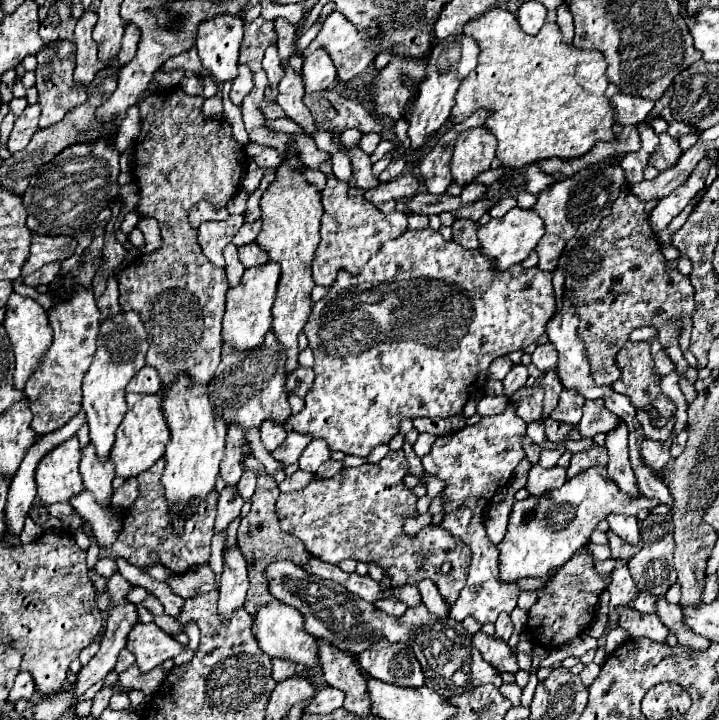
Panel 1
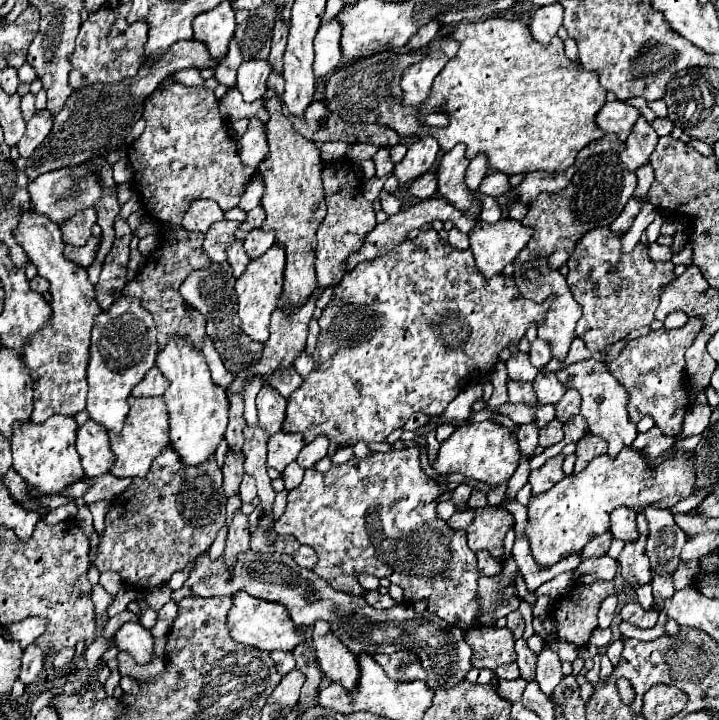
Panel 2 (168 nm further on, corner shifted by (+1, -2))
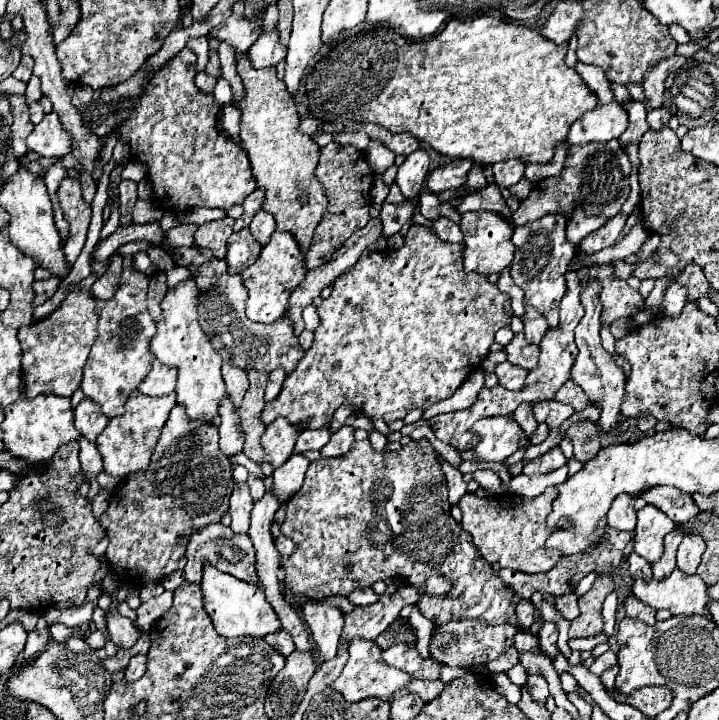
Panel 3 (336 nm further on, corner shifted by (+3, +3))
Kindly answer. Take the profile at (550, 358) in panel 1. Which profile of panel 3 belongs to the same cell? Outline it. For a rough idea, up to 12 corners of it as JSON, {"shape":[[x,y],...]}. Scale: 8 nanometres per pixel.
{"shape":[[525,305],[525,337],[539,345],[547,333],[547,321]]}

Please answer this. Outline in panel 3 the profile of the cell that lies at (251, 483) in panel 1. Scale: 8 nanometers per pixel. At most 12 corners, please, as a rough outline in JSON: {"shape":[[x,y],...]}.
{"shape":[[255,475],[247,477],[253,501],[265,495],[263,481]]}

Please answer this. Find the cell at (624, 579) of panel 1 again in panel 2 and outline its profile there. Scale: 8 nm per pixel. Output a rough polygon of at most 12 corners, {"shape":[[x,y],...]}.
{"shape":[[637,516],[639,540],[627,542],[621,576],[629,586],[651,582],[651,562],[645,554],[649,524]]}

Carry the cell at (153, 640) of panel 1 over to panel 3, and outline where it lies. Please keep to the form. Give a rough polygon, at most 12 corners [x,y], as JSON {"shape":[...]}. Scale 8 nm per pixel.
{"shape":[[111,609],[107,631],[119,649],[131,649],[139,639],[133,621]]}

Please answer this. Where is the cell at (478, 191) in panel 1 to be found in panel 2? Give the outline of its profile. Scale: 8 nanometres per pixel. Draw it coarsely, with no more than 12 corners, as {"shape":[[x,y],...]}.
{"shape":[[493,172],[483,178],[481,194],[501,196],[511,188],[509,176]]}

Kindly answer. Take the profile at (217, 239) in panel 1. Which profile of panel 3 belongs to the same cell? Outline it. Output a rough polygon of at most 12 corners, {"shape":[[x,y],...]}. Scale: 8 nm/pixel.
{"shape":[[235,219],[201,225],[195,245],[211,249],[217,259],[227,253]]}

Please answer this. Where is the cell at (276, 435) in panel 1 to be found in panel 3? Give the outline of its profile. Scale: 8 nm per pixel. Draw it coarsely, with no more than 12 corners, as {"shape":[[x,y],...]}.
{"shape":[[283,369],[269,373],[265,389],[265,403],[279,397],[283,379]]}

